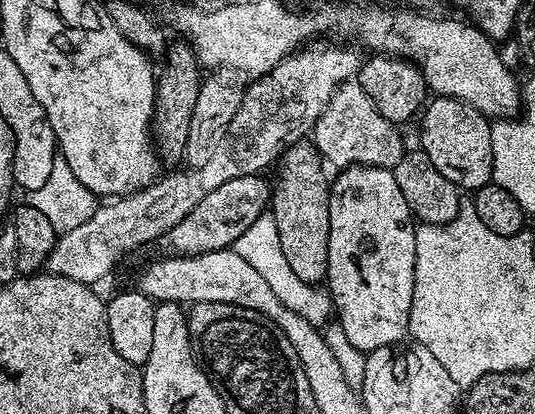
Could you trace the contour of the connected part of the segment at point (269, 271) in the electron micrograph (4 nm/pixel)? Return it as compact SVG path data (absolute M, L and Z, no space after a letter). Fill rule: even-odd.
M265 213L256 219L239 236L232 249L258 271L258 275L266 280L278 299L290 311L294 311L294 313L317 327L323 326L331 318L333 312L331 294L323 286L306 283L291 270L290 263L286 261L282 252L277 224L274 223L270 213Z

